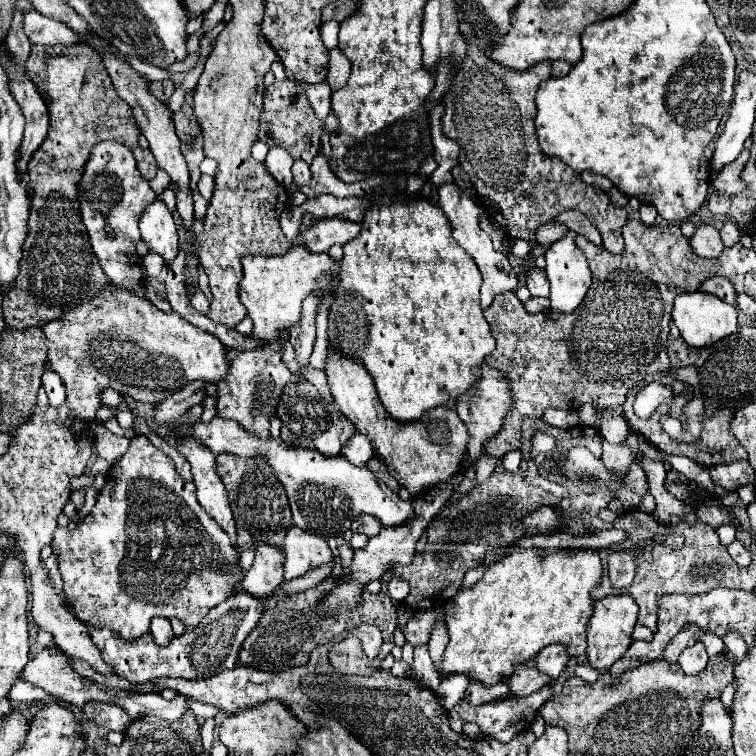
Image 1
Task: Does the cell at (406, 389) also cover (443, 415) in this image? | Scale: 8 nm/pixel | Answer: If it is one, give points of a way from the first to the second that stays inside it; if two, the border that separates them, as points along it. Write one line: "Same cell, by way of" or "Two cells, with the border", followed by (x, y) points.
Two cells, with the border (370, 374), (384, 408), (390, 416), (396, 417), (398, 420), (417, 420), (426, 412), (432, 410), (432, 408), (452, 404)

